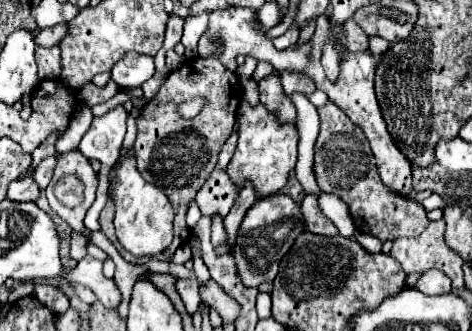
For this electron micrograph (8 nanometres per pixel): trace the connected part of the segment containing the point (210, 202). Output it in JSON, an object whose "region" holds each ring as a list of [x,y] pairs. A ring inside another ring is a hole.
{"region":[[[237,131],[231,133],[231,137],[225,141],[221,153],[219,153],[219,161],[217,161],[217,167],[213,171],[213,175],[205,181],[205,185],[199,189],[195,201],[201,209],[203,215],[227,215],[229,209],[233,207],[237,195],[239,195],[239,189],[235,189],[235,185],[231,185],[231,179],[227,177],[227,165],[233,157],[233,151],[235,151],[235,145],[237,145]]]}

